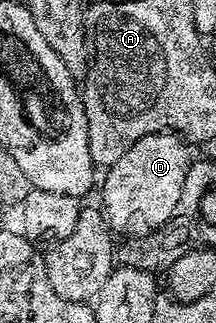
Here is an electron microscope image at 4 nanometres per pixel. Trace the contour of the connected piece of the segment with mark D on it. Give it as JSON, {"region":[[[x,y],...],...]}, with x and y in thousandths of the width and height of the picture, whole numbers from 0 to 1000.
{"region":[[[796,409],[662,421],[625,433],[532,508],[495,517],[486,554],[458,563],[472,625],[458,647],[528,728],[699,724],[806,684],[847,607],[847,557],[866,557],[884,511],[856,452],[870,452],[861,430]]]}

